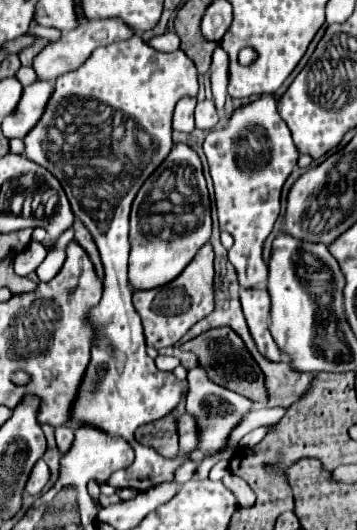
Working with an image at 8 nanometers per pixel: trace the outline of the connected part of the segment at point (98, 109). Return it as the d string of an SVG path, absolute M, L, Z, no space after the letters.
M133 35L125 41L117 41L107 47L99 47L93 51L93 55L75 71L69 71L55 81L53 95L47 103L45 113L37 121L37 125L25 135L25 157L33 163L45 167L51 171L59 183L63 185L71 209L75 217L83 221L83 225L93 235L93 241L99 249L105 279L103 279L103 299L97 307L91 309L91 321L97 331L97 339L93 341L91 349L91 363L87 367L87 373L83 377L83 383L77 393L77 401L73 405L73 419L83 425L95 425L107 433L115 433L125 437L131 447L135 449L135 461L133 465L125 467L123 471L117 471L109 477L109 485L115 489L131 487L137 491L147 491L155 485L161 485L165 481L173 479L173 471L177 465L185 461L185 455L191 453L197 445L197 431L195 431L195 419L185 413L179 417L179 453L175 459L165 459L153 451L153 447L145 447L143 443L137 443L135 429L139 425L157 421L165 417L177 403L183 391L187 391L187 383L175 379L173 373L163 373L155 367L153 359L145 353L145 337L141 319L131 303L133 289L127 281L127 257L129 257L129 211L131 203L141 187L141 183L147 179L149 173L153 173L159 163L169 153L173 141L171 141L171 115L175 103L183 95L197 95L199 83L197 83L197 69L193 67L193 61L181 51L173 53L161 53L149 47L139 35Z

